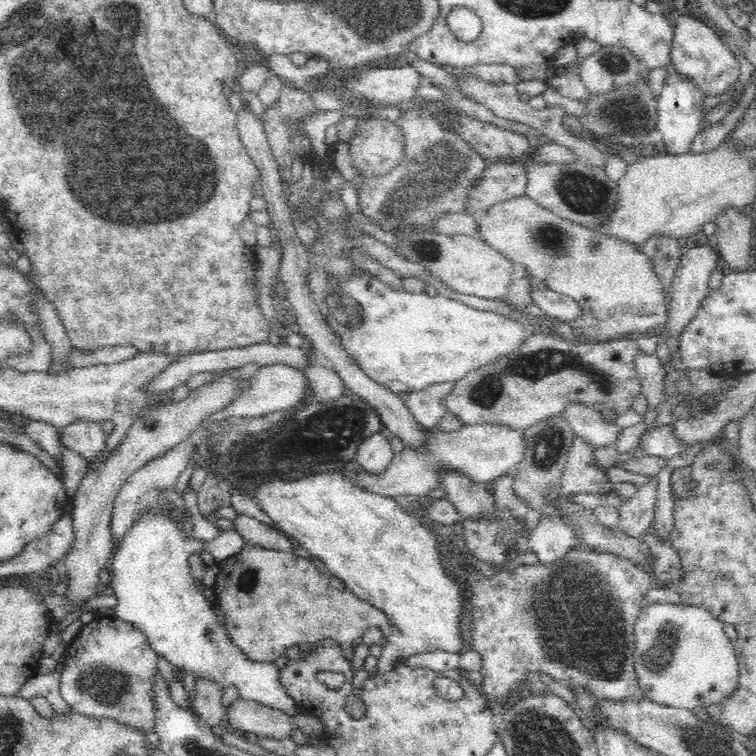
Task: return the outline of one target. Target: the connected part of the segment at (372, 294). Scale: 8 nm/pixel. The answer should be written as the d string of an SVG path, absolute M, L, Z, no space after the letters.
M311 266L308 271L310 271L308 287L312 301L318 305L326 321L340 337L344 350L372 381L396 395L425 390L435 383L450 384L463 380L473 370L508 357L512 351L519 350L526 338L539 331L532 326L524 326L509 316L474 309L462 301L440 294L432 297L426 293L410 293L402 289L395 291L366 271L346 282L338 282L335 278L331 278L323 268Z

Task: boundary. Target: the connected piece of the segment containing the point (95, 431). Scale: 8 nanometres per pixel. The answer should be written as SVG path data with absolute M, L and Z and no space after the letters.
M79 421L64 428L60 436L64 447L80 453L88 462L106 448L107 435L99 423Z

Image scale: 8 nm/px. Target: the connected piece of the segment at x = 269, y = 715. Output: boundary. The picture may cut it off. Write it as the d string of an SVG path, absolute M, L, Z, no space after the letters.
M241 698L226 709L226 714L229 723L251 739L259 736L278 740L290 738L296 726L292 715Z

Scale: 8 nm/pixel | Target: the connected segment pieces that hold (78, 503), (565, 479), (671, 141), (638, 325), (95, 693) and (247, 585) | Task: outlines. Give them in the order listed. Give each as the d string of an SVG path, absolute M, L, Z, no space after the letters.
M232 373L222 375L196 390L190 390L190 395L185 400L153 405L129 429L129 434L116 448L116 452L103 465L84 476L74 496L70 512L76 542L70 548L62 566L62 571L67 576L67 587L63 595L68 598L70 604L88 601L102 590L98 584L98 574L102 568L108 567L115 549L112 544L112 510L127 478L142 468L146 461L161 457L170 447L175 447L187 439L194 430L202 426L204 420L208 420L208 416L214 416L216 412L228 408L227 406L242 394L242 384L246 380L241 382L235 379Z
M574 436L566 466L562 470L561 488L558 498L575 494L611 494L612 482L608 479L606 471L597 464L593 455L595 446L588 444L579 436Z
M677 72L672 75L668 73L661 95L657 100L656 126L662 134L667 155L679 156L690 153L690 143L700 132L700 122L703 122L702 101L707 97L701 92L699 86L685 76Z
M526 193L491 206L485 216L476 223L478 223L478 238L484 239L512 263L526 266L527 274L538 283L545 283L548 289L580 303L582 316L566 323L580 334L585 342L588 340L596 343L606 342L631 332L650 334L653 329L666 322L669 310L666 306L662 281L654 271L652 259L636 245L620 240L614 235L604 234L598 229L562 218L538 205Z
M100 616L88 622L80 634L66 647L59 689L73 712L89 718L116 718L115 722L139 728L144 736L154 731L154 682L158 674L159 654L152 648L144 632L116 616Z
M262 546L245 547L238 554L227 558L218 564L219 575L216 577L215 601L222 610L223 622L232 642L236 643L248 659L256 664L273 662L282 656L288 648L300 646L300 644L316 644L322 640L335 640L341 642L354 642L363 638L366 630L375 628L382 631L382 635L390 637L392 626L387 614L376 608L373 604L360 600L353 591L348 588L336 589L330 585L329 577L320 573L317 563L304 563L304 558Z

